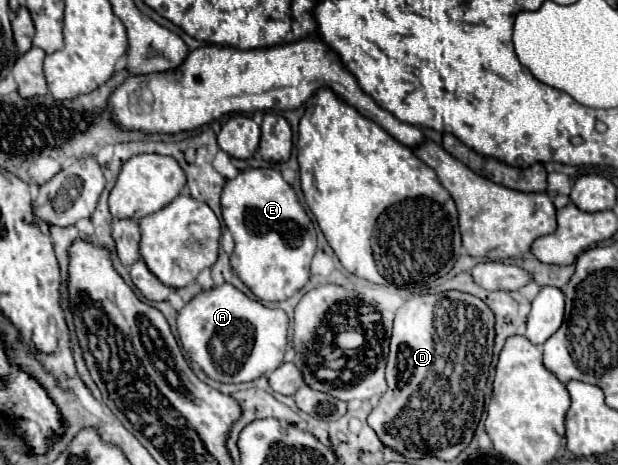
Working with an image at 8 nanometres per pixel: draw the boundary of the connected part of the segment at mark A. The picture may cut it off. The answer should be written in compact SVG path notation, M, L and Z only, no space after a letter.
M222 284L196 294L178 312L178 336L182 348L206 376L218 382L252 382L276 370L288 348L288 316L258 300L248 298L238 288Z

